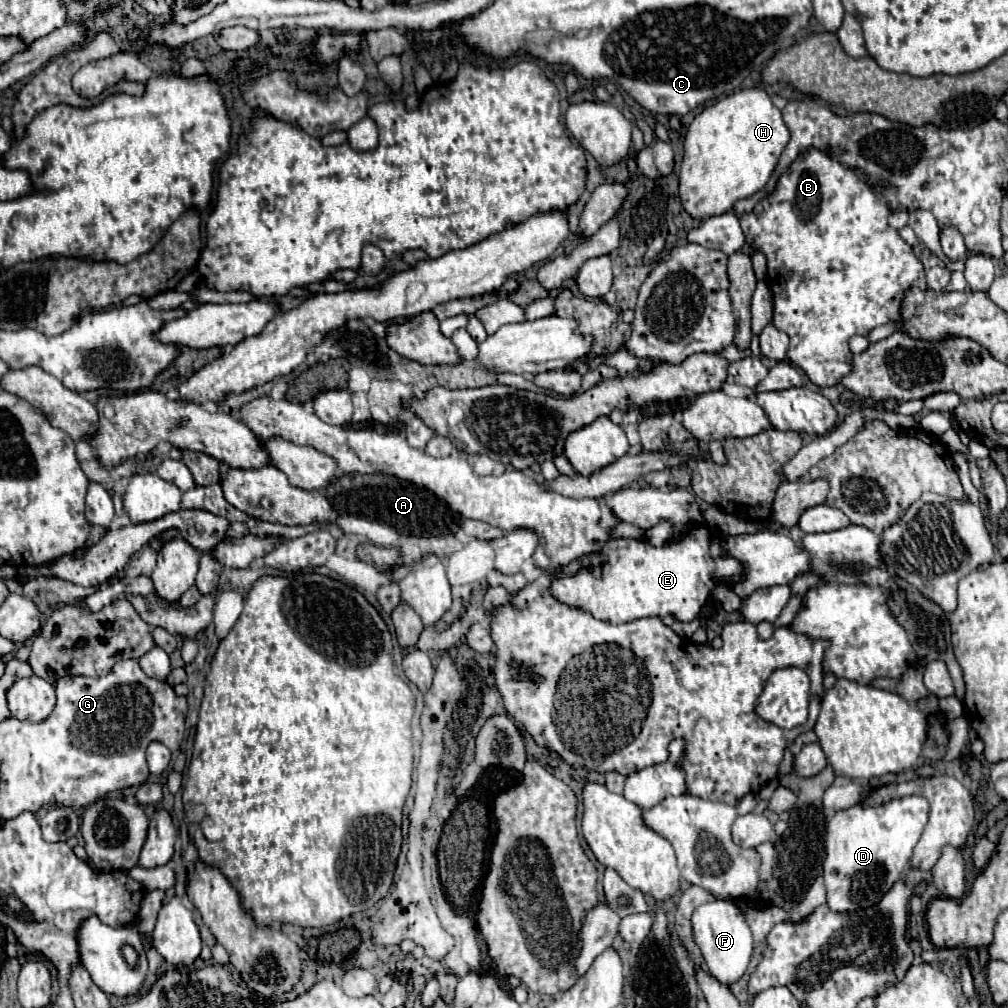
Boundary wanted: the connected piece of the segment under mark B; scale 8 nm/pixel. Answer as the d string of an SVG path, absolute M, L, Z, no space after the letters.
M810 147L800 153L786 173L782 173L776 189L750 213L740 217L746 241L766 255L766 285L774 299L772 325L790 337L788 361L800 367L818 387L834 387L852 371L854 355L848 347L850 337L868 337L874 327L898 317L904 293L912 287L922 291L928 289L920 257L898 231L888 225L888 215L888 205L870 189L870 185L860 181L852 169Z

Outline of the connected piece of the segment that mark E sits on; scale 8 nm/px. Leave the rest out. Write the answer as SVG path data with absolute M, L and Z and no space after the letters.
M694 527L686 537L678 541L670 541L662 547L650 545L646 539L610 539L602 553L608 557L604 565L598 569L584 569L578 575L562 577L552 581L552 593L558 601L568 603L572 607L582 607L590 611L596 619L610 621L610 623L628 623L642 617L666 617L674 615L678 621L694 621L700 609L710 601L710 593L714 589L714 581L724 581L734 585L742 579L744 567L734 559L728 557L722 549L722 541L714 535L708 535L706 527Z

